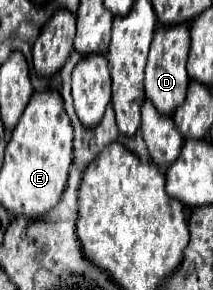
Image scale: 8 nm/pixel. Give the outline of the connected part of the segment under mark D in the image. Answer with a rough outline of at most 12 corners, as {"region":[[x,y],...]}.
{"region":[[189,27],[155,31],[145,95],[163,115],[183,105]]}

